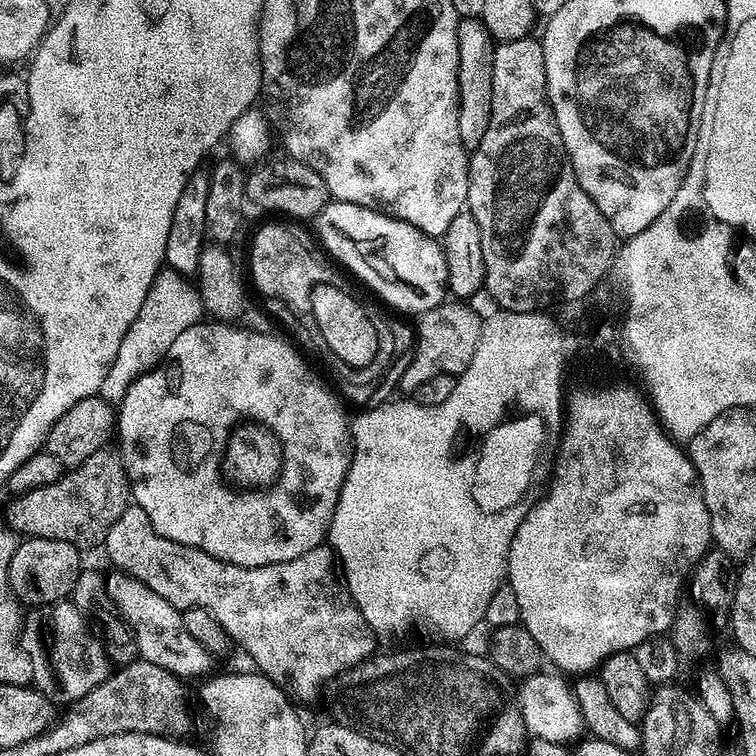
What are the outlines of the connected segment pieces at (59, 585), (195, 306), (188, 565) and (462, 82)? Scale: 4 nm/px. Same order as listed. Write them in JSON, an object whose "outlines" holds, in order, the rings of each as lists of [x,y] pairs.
{"outlines":[[[[33,536],[21,539],[14,550],[14,558],[10,558],[12,593],[25,605],[32,604],[28,606],[56,604],[60,600],[69,599],[82,571],[80,556],[81,549],[75,548],[70,542]]],[[[161,268],[150,290],[146,290],[146,302],[142,302],[138,318],[130,322],[130,330],[126,330],[126,338],[122,338],[122,346],[118,346],[118,354],[108,368],[106,378],[102,378],[98,395],[109,402],[121,400],[133,381],[161,363],[167,357],[170,346],[174,346],[174,341],[190,330],[190,326],[201,323],[204,315],[204,301],[200,299],[199,287],[173,268]]],[[[129,506],[122,514],[122,518],[118,518],[118,522],[114,522],[114,526],[110,526],[108,536],[104,539],[102,545],[103,551],[108,551],[108,556],[113,560],[115,567],[119,571],[127,572],[129,576],[138,578],[146,586],[150,586],[150,590],[154,590],[154,594],[166,598],[166,602],[170,602],[170,606],[178,609],[185,608],[205,608],[214,614],[214,618],[218,618],[218,622],[222,622],[222,626],[226,630],[226,634],[230,634],[233,645],[244,647],[244,652],[253,660],[255,667],[259,669],[263,675],[270,680],[275,680],[281,686],[289,686],[288,684],[296,683],[300,688],[316,688],[328,683],[334,679],[340,672],[345,672],[350,666],[354,666],[358,662],[367,660],[373,655],[372,640],[374,641],[374,633],[370,625],[362,618],[362,614],[358,610],[358,606],[353,602],[352,596],[348,593],[347,587],[342,583],[341,577],[338,575],[338,561],[336,553],[331,547],[321,546],[314,550],[306,550],[306,554],[301,554],[299,558],[290,558],[290,562],[278,562],[277,564],[267,564],[266,566],[254,566],[247,568],[246,566],[238,566],[231,564],[225,560],[214,558],[210,554],[206,554],[200,548],[194,546],[186,546],[174,542],[170,538],[162,538],[162,534],[158,534],[150,526],[150,518],[146,518],[146,510],[135,506]]],[[[461,19],[458,26],[458,134],[462,134],[465,148],[474,150],[490,126],[490,98],[494,98],[494,43],[491,34],[481,20]]]]}

